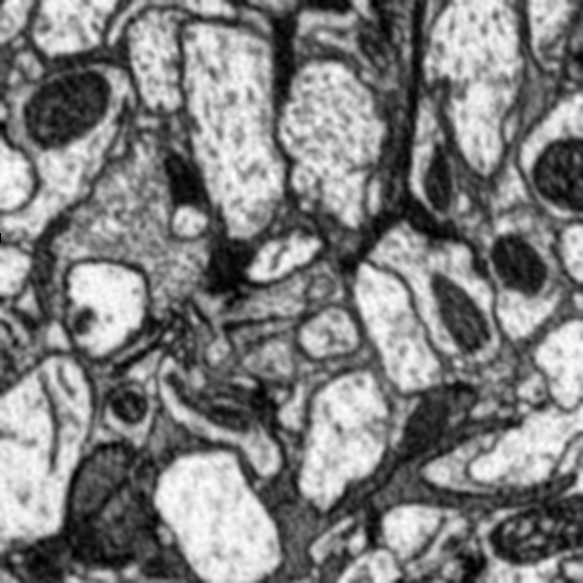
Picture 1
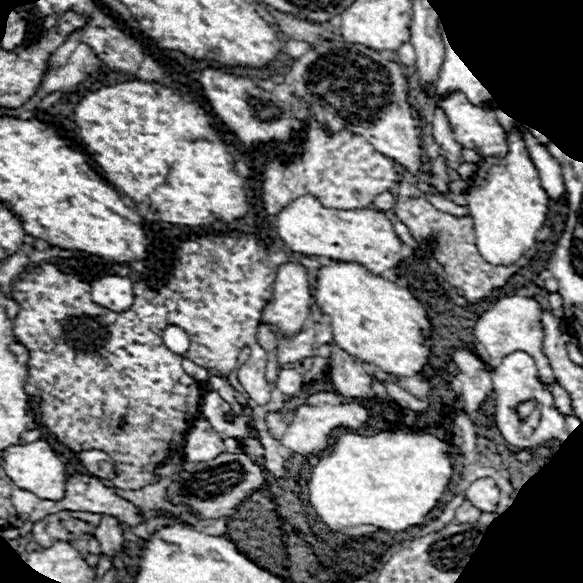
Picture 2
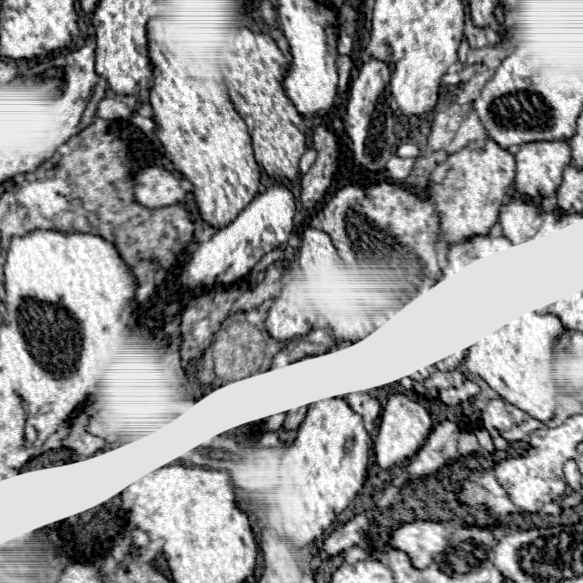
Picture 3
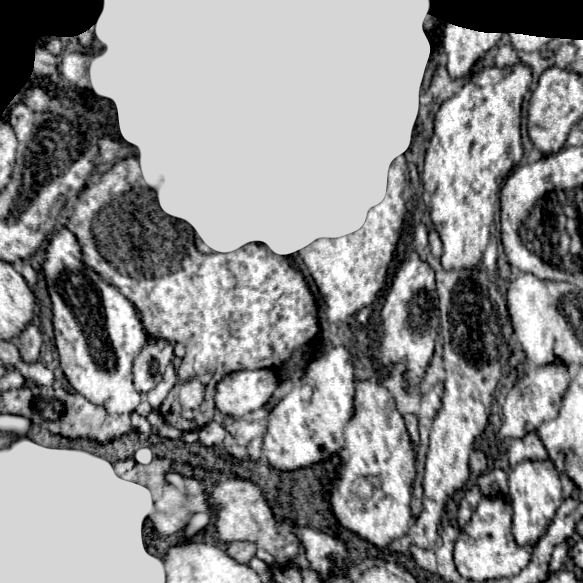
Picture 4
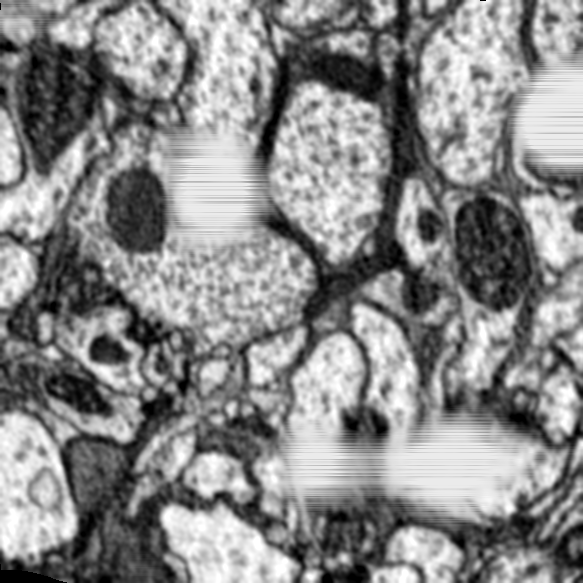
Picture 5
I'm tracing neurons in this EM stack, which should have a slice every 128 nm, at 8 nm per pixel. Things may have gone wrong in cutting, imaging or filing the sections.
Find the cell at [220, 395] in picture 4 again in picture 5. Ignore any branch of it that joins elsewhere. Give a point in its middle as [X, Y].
[268, 359]

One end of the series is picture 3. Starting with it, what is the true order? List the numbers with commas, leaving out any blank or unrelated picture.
3, 1, 2, 5, 4

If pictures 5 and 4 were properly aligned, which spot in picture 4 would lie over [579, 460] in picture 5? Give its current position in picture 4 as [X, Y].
[555, 540]

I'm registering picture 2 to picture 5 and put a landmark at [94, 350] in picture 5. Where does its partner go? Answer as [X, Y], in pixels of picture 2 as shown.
[163, 449]

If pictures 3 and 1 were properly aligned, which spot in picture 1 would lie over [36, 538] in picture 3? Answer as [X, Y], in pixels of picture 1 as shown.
[60, 523]

